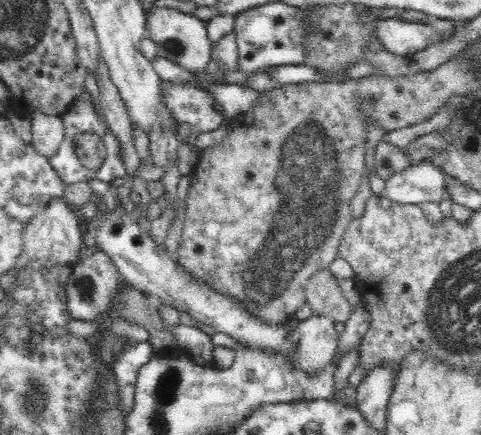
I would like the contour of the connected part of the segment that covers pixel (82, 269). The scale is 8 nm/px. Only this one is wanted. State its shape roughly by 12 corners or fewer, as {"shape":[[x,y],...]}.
{"shape":[[87,252],[64,289],[71,320],[111,306],[120,275],[106,252]]}

